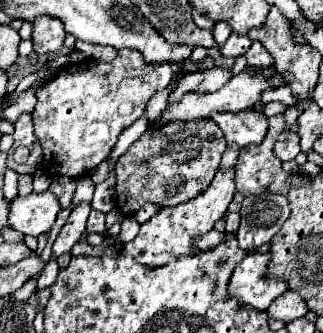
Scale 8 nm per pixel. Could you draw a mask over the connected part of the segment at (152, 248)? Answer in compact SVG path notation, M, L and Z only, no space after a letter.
M220 170L214 176L212 184L198 198L188 200L178 206L160 208L160 212L156 212L148 222L144 222L140 226L140 232L132 242L122 244L120 254L132 256L136 262L150 266L150 268L160 268L174 258L194 254L196 240L200 236L204 236L206 232L210 232L214 228L214 222L226 214L226 208L232 202L234 192L236 192L234 190L234 170Z

